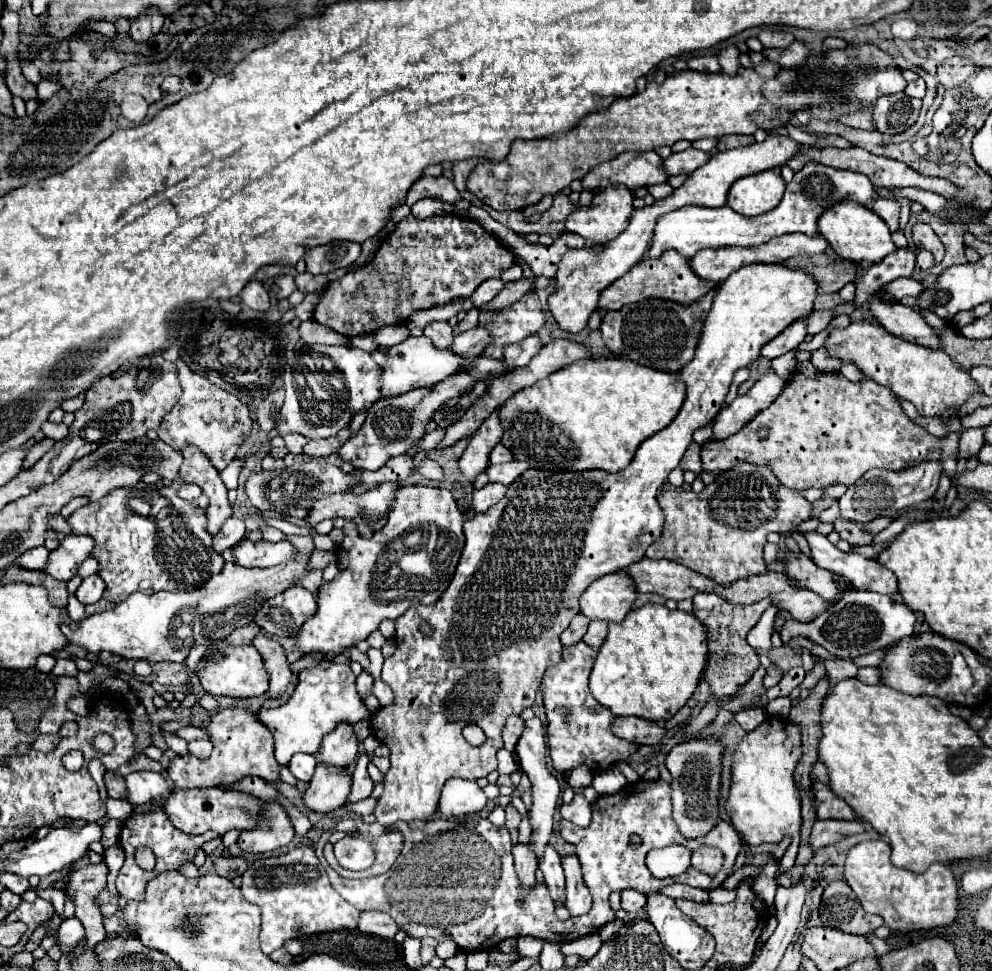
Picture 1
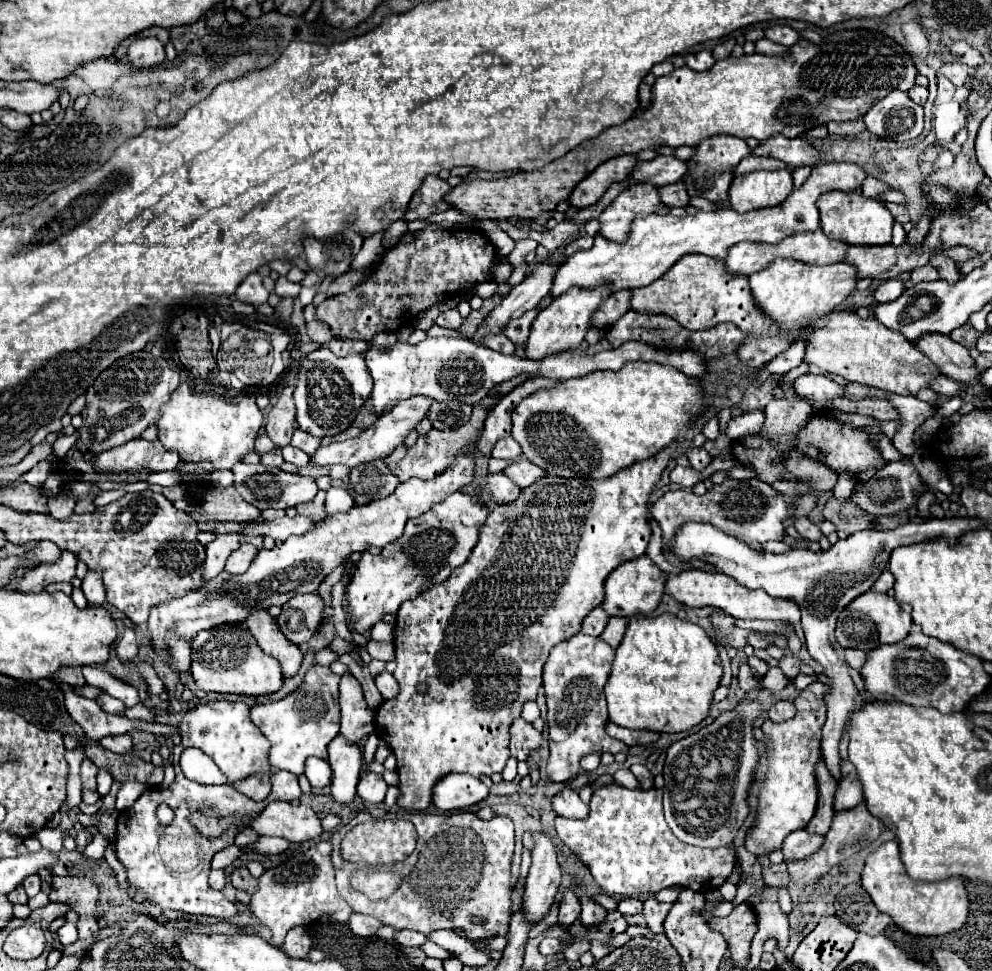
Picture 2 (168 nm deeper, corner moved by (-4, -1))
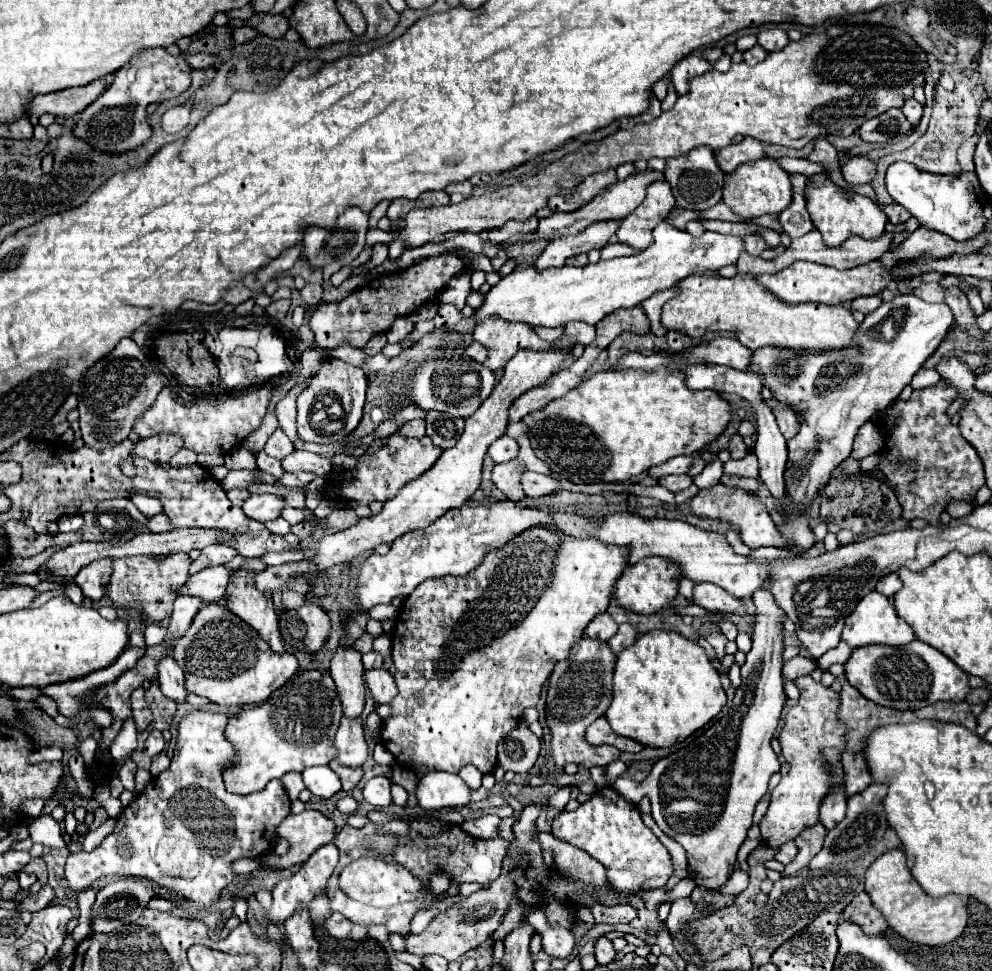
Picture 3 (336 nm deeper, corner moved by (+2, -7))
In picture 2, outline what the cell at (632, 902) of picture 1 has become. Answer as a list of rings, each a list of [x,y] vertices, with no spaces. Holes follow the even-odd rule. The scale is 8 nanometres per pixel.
[[[624,898],[620,904],[618,904],[618,912],[622,912],[624,916],[628,914],[638,914],[642,912],[642,902],[638,898]]]

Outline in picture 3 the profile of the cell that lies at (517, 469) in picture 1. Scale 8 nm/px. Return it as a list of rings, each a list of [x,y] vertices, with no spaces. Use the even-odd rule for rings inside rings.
[[[526,472],[524,474],[522,488],[524,488],[526,496],[532,496],[532,498],[540,498],[540,496],[560,492],[558,480],[554,480],[552,476],[546,476],[546,474],[536,474],[536,472]]]

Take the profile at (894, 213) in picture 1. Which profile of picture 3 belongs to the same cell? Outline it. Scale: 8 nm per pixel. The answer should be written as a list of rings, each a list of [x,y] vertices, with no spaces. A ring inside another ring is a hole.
[[[890,204],[890,206],[882,206],[882,210],[886,212],[886,216],[888,216],[888,220],[892,222],[892,224],[904,224],[908,218],[910,218],[910,214],[908,214],[908,210],[904,210],[904,206],[900,206],[900,204]]]

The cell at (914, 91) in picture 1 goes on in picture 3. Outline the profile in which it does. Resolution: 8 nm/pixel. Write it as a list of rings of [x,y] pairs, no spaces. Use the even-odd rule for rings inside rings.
[[[910,98],[910,100],[906,100],[906,104],[902,106],[902,112],[904,112],[904,116],[908,118],[908,122],[910,122],[912,126],[916,126],[916,124],[920,122],[920,118],[922,118],[922,104],[916,102],[914,98]]]

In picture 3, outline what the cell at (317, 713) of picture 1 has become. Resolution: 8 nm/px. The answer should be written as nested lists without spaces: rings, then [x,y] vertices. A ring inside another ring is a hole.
[[[306,670],[292,676],[270,700],[256,708],[242,710],[228,720],[226,738],[234,746],[236,758],[222,770],[226,790],[246,796],[264,790],[270,780],[282,778],[288,772],[302,772],[308,766],[328,764],[336,756],[332,738],[340,726],[340,718],[340,696],[328,672]]]

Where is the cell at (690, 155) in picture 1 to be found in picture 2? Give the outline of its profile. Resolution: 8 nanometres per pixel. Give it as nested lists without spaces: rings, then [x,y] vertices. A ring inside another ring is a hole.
[[[660,154],[650,162],[640,162],[628,180],[630,182],[654,182],[654,186],[666,186],[666,184],[678,182],[686,174],[686,170],[688,170],[686,160]]]

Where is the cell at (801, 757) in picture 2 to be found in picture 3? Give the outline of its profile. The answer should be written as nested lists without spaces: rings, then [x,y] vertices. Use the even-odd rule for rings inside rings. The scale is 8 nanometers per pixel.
[[[812,676],[796,678],[794,684],[800,690],[800,700],[788,710],[778,736],[790,770],[772,790],[770,808],[760,822],[762,842],[770,848],[778,848],[794,840],[802,830],[812,828],[818,822],[820,802],[826,798],[834,780],[836,784],[844,784],[844,770],[840,766],[840,754],[844,752],[844,724],[838,720],[840,694],[822,686]]]

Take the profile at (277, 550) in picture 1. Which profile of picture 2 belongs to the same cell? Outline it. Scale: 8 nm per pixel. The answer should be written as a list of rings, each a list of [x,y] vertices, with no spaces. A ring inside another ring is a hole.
[[[242,544],[238,550],[234,550],[228,560],[226,560],[226,570],[232,574],[242,574],[248,570],[248,566],[252,564],[254,556],[258,554],[258,548],[252,544]]]

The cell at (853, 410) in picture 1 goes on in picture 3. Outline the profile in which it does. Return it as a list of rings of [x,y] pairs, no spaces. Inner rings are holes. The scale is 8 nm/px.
[[[676,456],[676,458],[666,460],[664,464],[660,464],[656,468],[650,468],[648,476],[660,478],[660,476],[666,476],[666,474],[684,474],[688,470],[690,462],[692,462],[692,456]]]

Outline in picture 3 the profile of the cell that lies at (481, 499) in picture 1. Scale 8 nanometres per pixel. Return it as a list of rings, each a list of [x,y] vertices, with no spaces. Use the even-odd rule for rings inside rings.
[[[510,460],[506,464],[496,464],[492,470],[492,482],[496,484],[496,488],[500,488],[508,496],[508,500],[520,502],[526,496],[520,486],[520,478],[524,472],[526,472],[526,468],[518,460]]]

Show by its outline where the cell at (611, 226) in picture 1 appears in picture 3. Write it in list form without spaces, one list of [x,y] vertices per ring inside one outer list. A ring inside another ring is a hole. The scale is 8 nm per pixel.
[[[652,182],[648,186],[644,202],[622,220],[616,236],[620,242],[630,244],[638,250],[644,250],[652,244],[652,230],[666,220],[670,210],[674,208],[676,198],[668,182]]]

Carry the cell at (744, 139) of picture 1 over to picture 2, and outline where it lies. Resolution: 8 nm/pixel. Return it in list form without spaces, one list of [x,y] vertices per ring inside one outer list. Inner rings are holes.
[[[718,134],[718,136],[710,136],[708,140],[702,140],[698,144],[696,154],[688,160],[688,172],[684,176],[686,188],[690,196],[702,196],[706,200],[726,200],[728,198],[728,186],[732,182],[732,174],[730,168],[736,166],[742,158],[750,156],[752,150],[746,144],[746,140],[730,136],[730,134]],[[704,178],[714,178],[714,180],[702,180]]]

